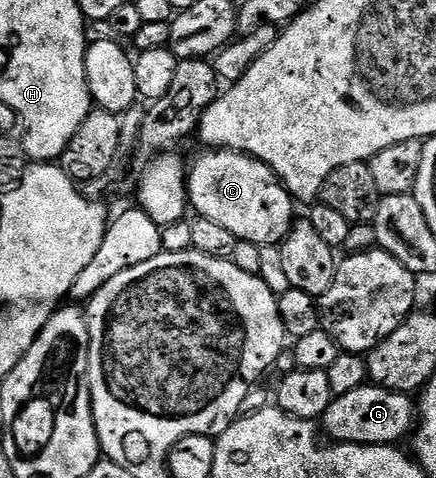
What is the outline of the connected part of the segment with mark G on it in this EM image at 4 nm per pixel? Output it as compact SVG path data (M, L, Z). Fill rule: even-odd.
M367 384L356 388L356 392L335 398L328 412L322 414L320 426L330 433L329 441L334 444L351 442L361 446L393 446L415 429L416 402L411 395Z

